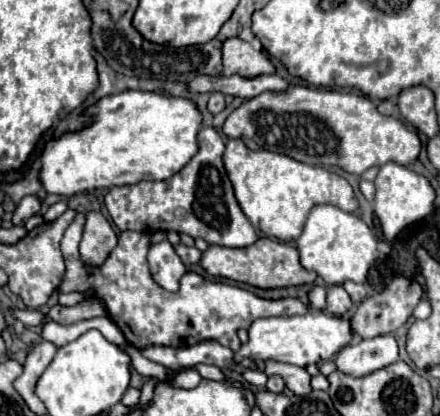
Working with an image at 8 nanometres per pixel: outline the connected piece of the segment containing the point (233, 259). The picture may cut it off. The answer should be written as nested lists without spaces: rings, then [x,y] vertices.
[[[261,237],[259,241],[255,241],[253,245],[243,247],[243,249],[229,249],[229,247],[211,245],[203,253],[201,265],[213,277],[227,277],[227,279],[233,279],[233,281],[241,281],[241,283],[249,283],[249,285],[261,287],[261,289],[313,283],[315,277],[317,277],[315,271],[307,271],[299,263],[299,251],[297,251],[295,245],[273,241],[269,237]]]

